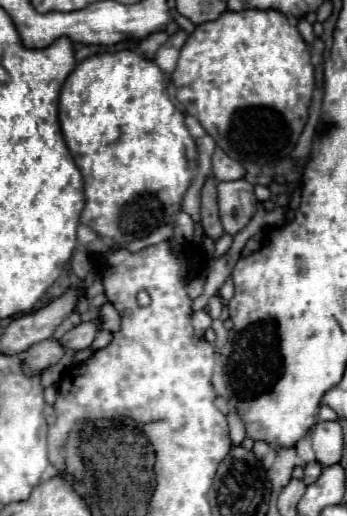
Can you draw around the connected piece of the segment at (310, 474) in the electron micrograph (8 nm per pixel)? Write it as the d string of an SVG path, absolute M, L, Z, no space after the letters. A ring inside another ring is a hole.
M310 462L310 464L306 464L306 468L304 468L304 484L312 484L312 482L316 482L318 476L320 476L320 472L322 472L322 466L320 466L318 462Z

